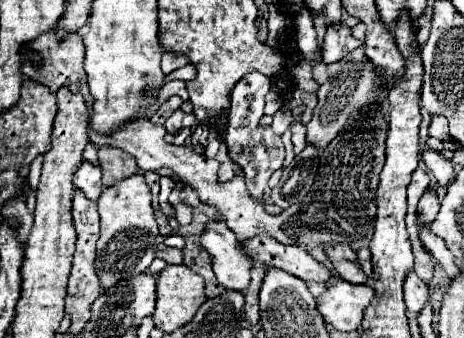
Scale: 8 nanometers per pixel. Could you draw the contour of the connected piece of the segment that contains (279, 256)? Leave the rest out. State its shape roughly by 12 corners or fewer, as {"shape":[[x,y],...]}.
{"shape":[[266,234],[246,242],[252,260],[304,282],[326,284],[332,272],[300,246]]}

